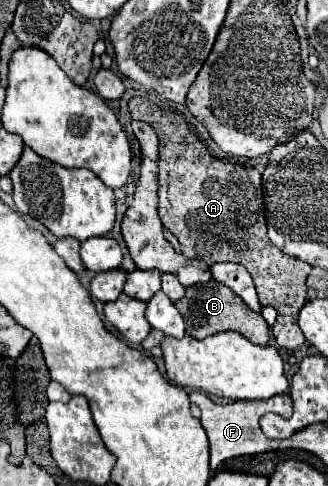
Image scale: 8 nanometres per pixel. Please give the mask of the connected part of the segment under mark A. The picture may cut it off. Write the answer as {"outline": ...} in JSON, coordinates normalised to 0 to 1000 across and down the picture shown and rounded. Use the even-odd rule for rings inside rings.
{"outline":[[[405,200],[393,233],[405,245],[454,253],[485,278],[485,447],[497,467],[546,492],[558,525],[625,533],[637,549],[668,537],[747,545],[777,578],[790,623],[826,628],[845,640],[832,669],[845,710],[881,722],[918,714],[930,693],[905,669],[905,648],[936,623],[930,574],[948,545],[869,525],[814,488],[796,397],[796,356],[814,323],[729,335],[729,323],[686,319],[674,307],[625,307],[625,294],[601,286],[564,245],[479,220],[442,200]]]}

